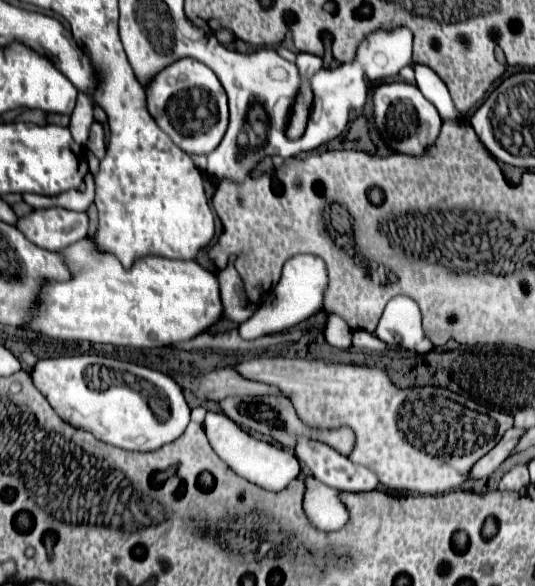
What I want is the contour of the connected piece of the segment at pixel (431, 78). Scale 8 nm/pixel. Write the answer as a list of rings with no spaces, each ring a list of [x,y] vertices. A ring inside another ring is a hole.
[[[414,65],[414,73],[416,73],[416,85],[424,93],[424,97],[438,109],[438,113],[440,113],[440,117],[444,121],[454,119],[454,117],[462,117],[454,109],[454,103],[450,99],[448,87],[444,85],[444,81],[430,67],[426,67],[426,65]]]

